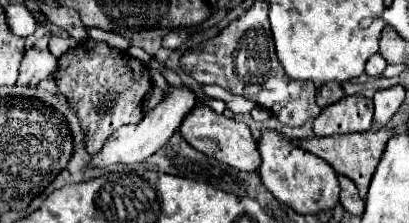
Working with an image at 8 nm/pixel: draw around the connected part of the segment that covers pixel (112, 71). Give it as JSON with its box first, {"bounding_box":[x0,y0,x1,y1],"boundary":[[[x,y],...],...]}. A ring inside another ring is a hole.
{"bounding_box":[54,39,152,153],"boundary":[[[94,39],[82,41],[58,59],[54,81],[60,93],[68,97],[70,107],[82,121],[88,153],[100,153],[104,143],[116,129],[128,123],[136,123],[144,117],[144,101],[152,91],[152,77],[146,67],[142,67],[136,75],[134,69],[128,65],[130,59],[132,57],[128,53]]]}

